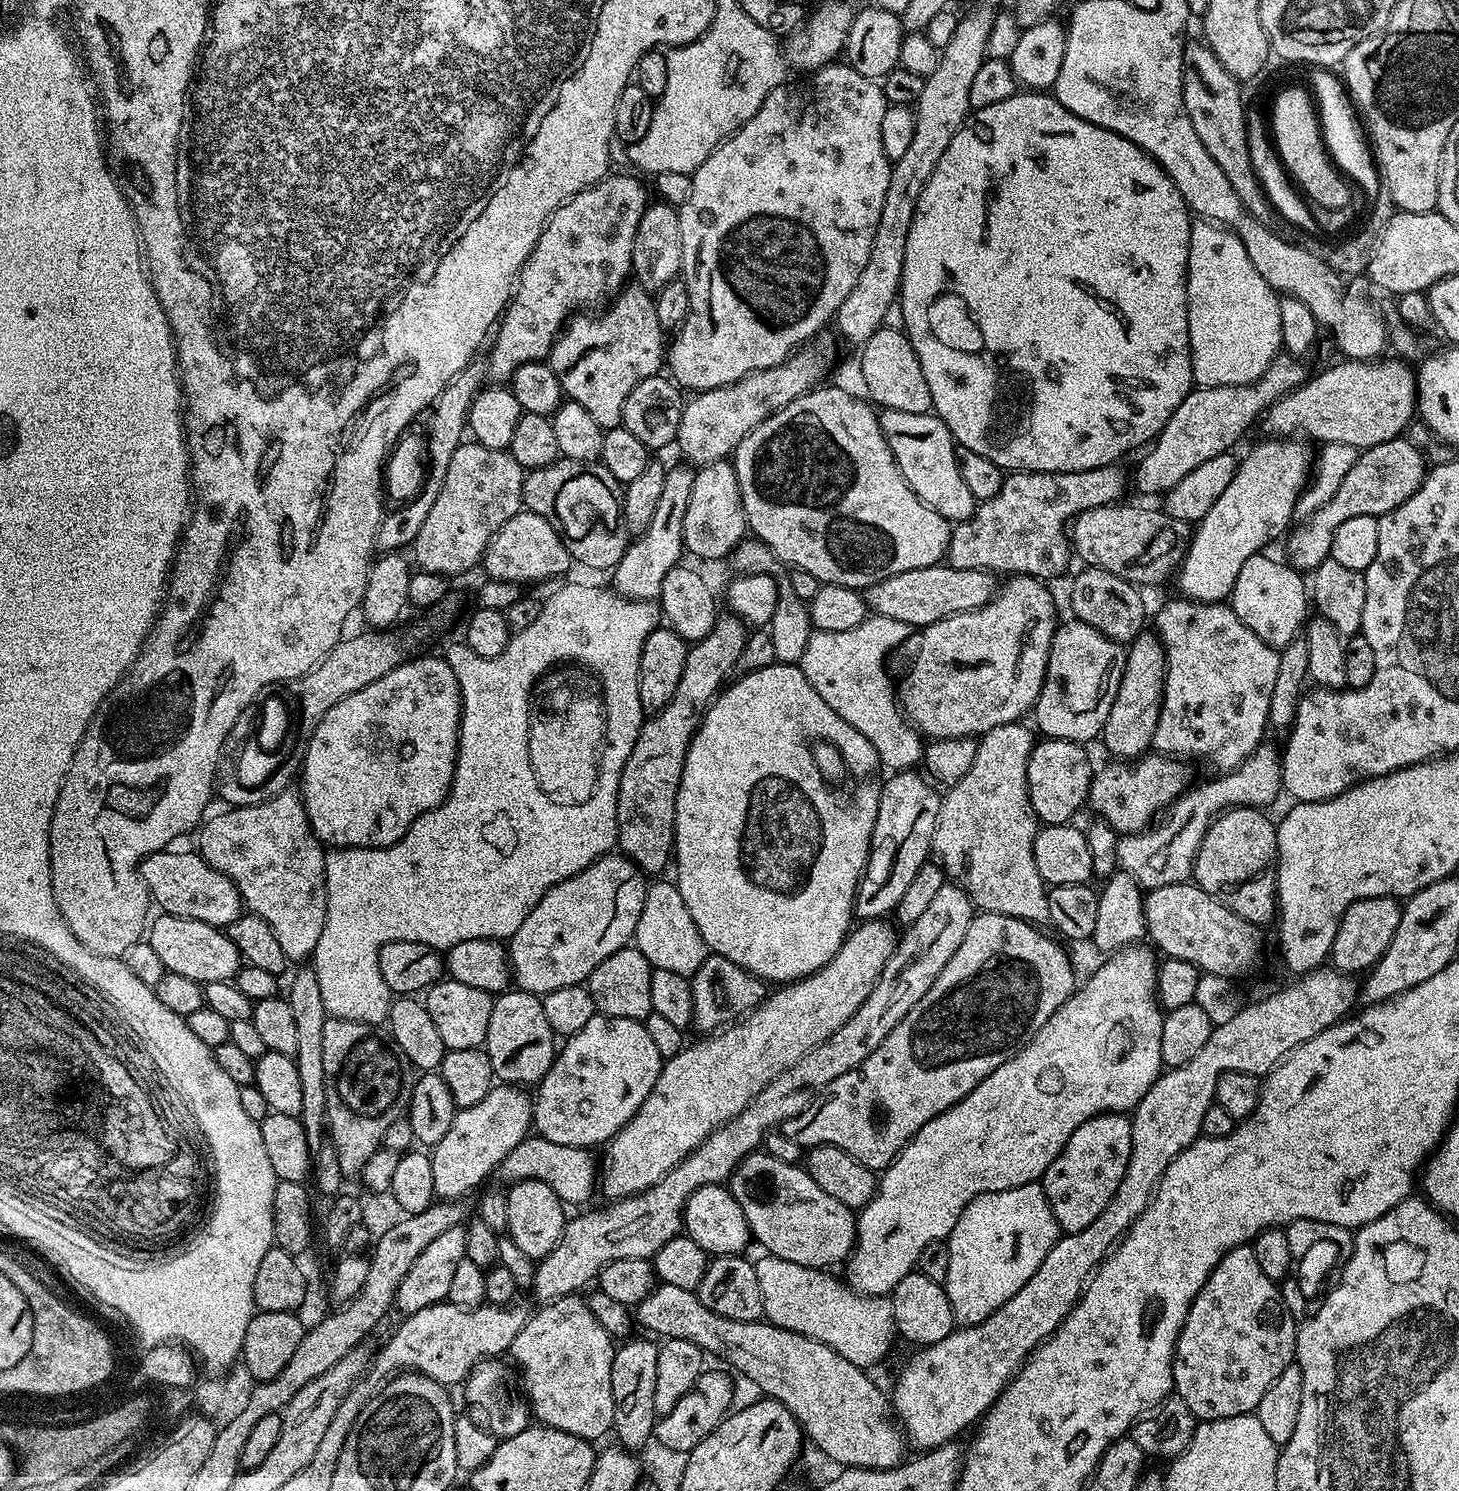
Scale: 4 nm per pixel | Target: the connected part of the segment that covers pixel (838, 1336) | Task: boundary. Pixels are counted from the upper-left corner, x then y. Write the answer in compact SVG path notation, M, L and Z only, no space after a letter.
M767 1254L761 1257L755 1266L767 1323L814 1338L842 1354L846 1362L865 1370L872 1370L879 1360L887 1358L892 1339L898 1336L888 1296L862 1296L841 1277L839 1280L823 1268L798 1266L798 1262Z

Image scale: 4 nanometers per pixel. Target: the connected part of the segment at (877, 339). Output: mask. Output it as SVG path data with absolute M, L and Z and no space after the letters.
M885 326L878 329L859 349L860 376L864 379L865 390L869 392L867 395L884 410L906 410L906 414L932 412L930 386L926 386L918 354L914 354L914 346L907 335L896 328Z

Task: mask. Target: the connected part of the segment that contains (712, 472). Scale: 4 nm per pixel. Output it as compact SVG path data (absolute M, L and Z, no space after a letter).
M727 459L715 460L701 467L694 478L694 490L690 490L690 506L686 506L686 519L682 522L684 547L700 560L720 560L731 557L736 545L746 536L748 519L740 501L740 487L734 466Z

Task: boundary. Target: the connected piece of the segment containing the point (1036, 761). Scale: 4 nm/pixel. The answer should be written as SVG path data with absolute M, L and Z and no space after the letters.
M1051 738L1041 739L1034 745L1026 770L1026 778L1028 779L1028 797L1036 812L1037 821L1045 825L1067 824L1080 807L1085 807L1094 775L1094 767L1092 768L1091 762L1088 761L1086 749L1084 744L1075 744L1073 740L1053 740Z

